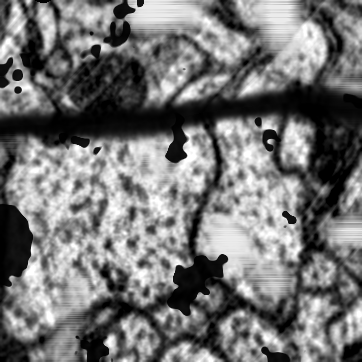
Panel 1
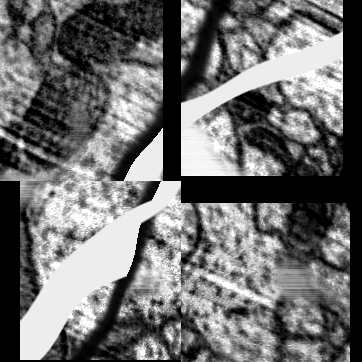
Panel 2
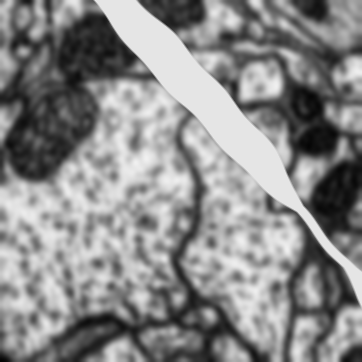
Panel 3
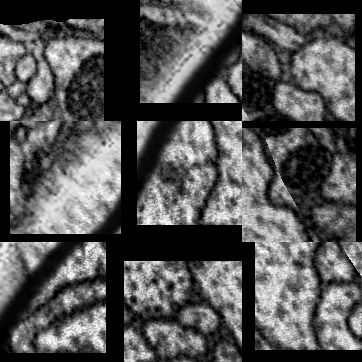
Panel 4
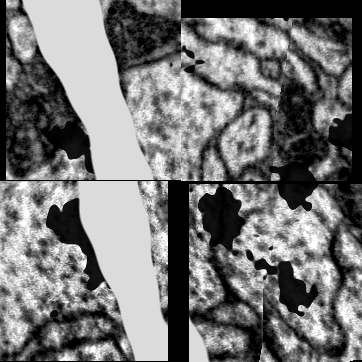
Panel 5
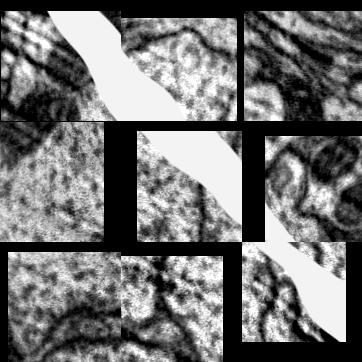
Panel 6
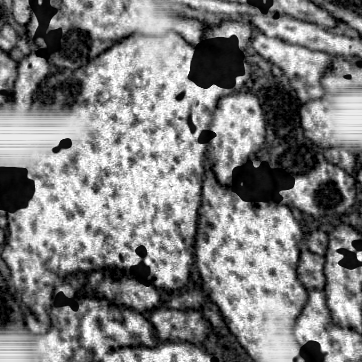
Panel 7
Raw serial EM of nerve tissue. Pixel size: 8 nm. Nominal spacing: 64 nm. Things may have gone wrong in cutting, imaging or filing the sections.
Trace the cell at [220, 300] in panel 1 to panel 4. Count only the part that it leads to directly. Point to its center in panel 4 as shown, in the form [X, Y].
[196, 315]

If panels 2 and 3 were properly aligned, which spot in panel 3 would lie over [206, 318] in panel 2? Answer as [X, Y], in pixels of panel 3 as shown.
[231, 300]

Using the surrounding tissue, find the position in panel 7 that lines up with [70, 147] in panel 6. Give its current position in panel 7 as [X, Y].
[103, 131]

